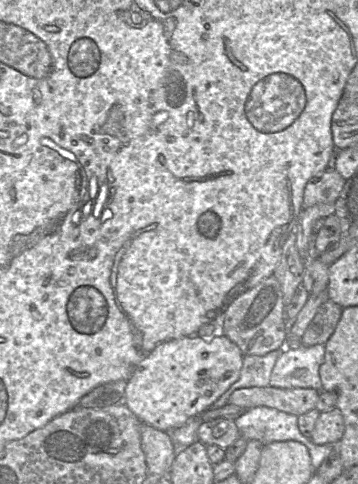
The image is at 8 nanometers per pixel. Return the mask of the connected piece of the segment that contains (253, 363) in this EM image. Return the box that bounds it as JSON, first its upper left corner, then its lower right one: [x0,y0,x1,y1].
[210,351,281,408]

